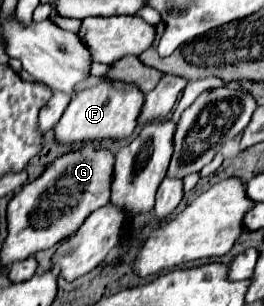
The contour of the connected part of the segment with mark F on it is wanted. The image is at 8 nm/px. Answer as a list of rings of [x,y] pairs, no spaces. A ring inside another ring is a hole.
[[[99,83],[91,89],[85,89],[71,99],[63,117],[55,125],[55,137],[61,143],[75,143],[85,139],[107,139],[107,137],[127,139],[137,127],[137,117],[141,113],[143,99],[145,95],[137,87],[117,89],[109,83]]]

